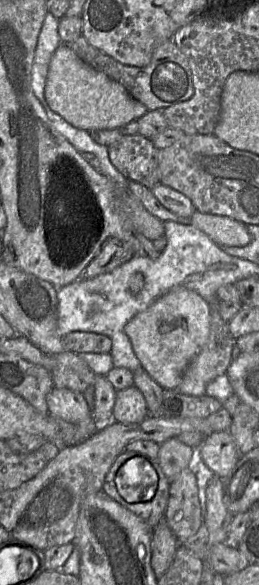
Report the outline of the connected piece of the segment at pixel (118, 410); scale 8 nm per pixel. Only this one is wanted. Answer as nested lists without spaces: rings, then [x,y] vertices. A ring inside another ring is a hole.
[[[135,385],[116,392],[112,412],[114,422],[123,424],[141,423],[149,415],[146,400]]]

